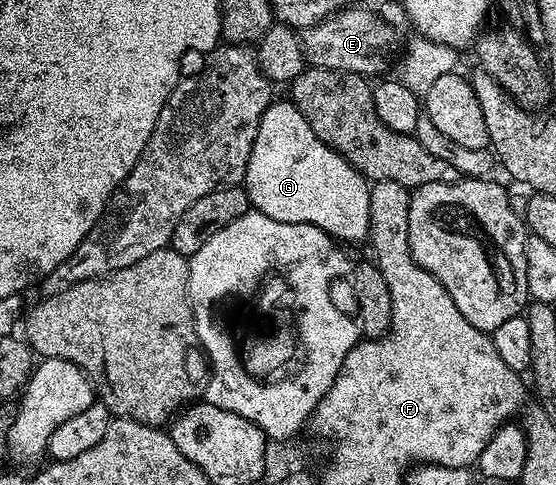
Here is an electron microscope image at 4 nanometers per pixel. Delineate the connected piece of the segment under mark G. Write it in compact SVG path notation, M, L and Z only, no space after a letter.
M275 100L264 111L248 159L244 188L251 206L268 219L315 225L339 242L365 242L370 236L367 178L357 173L342 154L325 145L289 100Z

